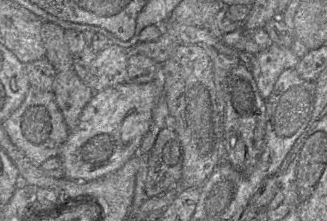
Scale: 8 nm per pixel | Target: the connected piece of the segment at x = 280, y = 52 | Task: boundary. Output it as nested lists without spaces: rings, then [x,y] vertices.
[[[275,43],[254,56],[251,73],[264,100],[272,93],[279,75],[286,69],[295,68],[300,60],[290,48]]]

